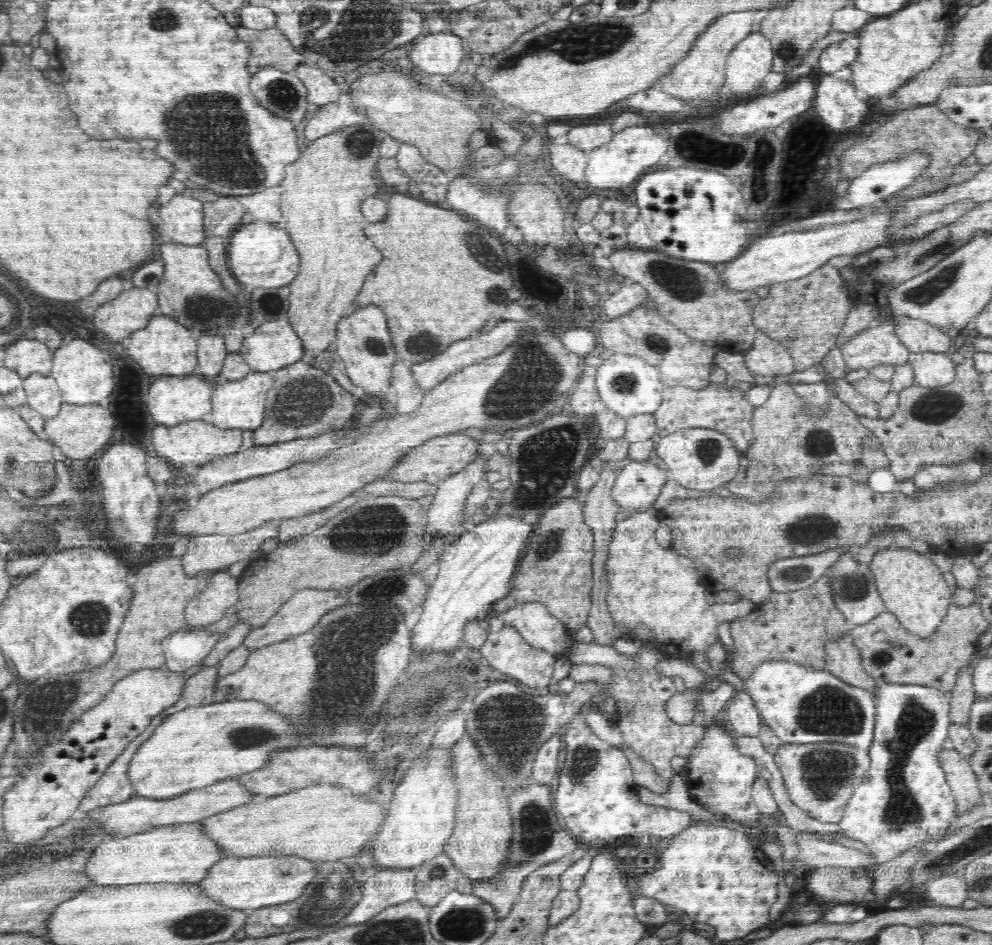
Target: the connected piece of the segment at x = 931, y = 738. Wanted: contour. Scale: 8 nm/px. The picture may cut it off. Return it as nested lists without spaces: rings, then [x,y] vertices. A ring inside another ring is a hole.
[[[886,682],[886,684],[877,684],[876,686],[876,716],[874,726],[874,738],[872,740],[872,746],[869,748],[869,756],[872,764],[868,768],[868,774],[865,774],[865,778],[858,785],[857,789],[854,789],[854,795],[850,798],[850,801],[845,806],[844,814],[842,818],[837,822],[841,832],[852,840],[859,840],[864,842],[868,846],[868,852],[876,857],[876,863],[885,863],[893,858],[896,858],[901,852],[908,850],[908,848],[920,845],[922,850],[926,843],[936,844],[942,839],[945,839],[946,831],[949,830],[949,822],[956,816],[957,805],[955,796],[953,795],[951,785],[947,782],[945,772],[939,763],[939,752],[946,748],[946,742],[948,738],[948,727],[950,726],[950,707],[948,706],[948,695],[945,692],[930,688],[928,686],[922,686],[920,684],[892,684]]]

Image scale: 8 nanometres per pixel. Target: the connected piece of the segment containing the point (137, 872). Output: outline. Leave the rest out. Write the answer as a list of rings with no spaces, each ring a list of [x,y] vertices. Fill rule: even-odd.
[[[178,824],[140,832],[136,836],[104,840],[85,864],[85,875],[92,885],[126,886],[126,884],[184,884],[198,882],[219,860],[226,857],[213,840],[200,834],[198,824]]]

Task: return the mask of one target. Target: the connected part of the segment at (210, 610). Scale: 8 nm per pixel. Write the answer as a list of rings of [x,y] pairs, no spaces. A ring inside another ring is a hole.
[[[226,570],[213,572],[208,587],[186,605],[184,616],[188,629],[206,626],[224,618],[228,608],[238,602],[240,582],[240,577],[231,576]]]

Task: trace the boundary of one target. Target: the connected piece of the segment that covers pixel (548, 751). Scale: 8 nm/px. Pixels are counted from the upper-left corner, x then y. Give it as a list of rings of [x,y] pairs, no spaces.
[[[562,732],[556,733],[538,749],[532,774],[533,780],[538,784],[549,785],[554,780],[554,776],[557,776],[558,754],[562,740]]]

